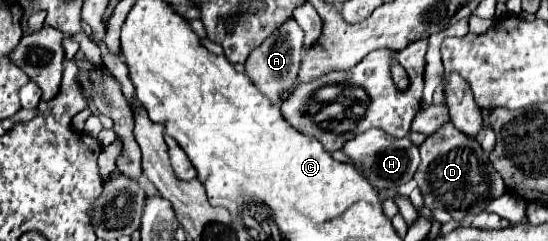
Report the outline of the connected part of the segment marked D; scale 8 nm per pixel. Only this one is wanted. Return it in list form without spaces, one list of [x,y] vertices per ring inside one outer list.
[[[447,123],[443,131],[429,135],[421,145],[421,167],[415,173],[415,181],[423,191],[425,207],[447,209],[455,221],[461,221],[465,215],[485,211],[493,199],[499,199],[505,193],[505,183],[491,167],[491,161],[481,149],[479,141],[467,139],[467,135],[463,135],[451,123]]]

